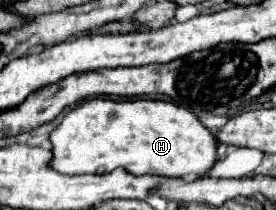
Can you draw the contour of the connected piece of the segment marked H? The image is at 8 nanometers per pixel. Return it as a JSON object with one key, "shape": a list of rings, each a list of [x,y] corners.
{"shape":[[[109,98],[83,100],[53,130],[51,144],[53,144],[51,168],[71,176],[109,174],[117,166],[123,166],[127,172],[135,176],[155,174],[181,178],[192,174],[201,177],[209,174],[209,170],[217,162],[217,138],[213,136],[213,132],[207,130],[191,110],[165,100],[127,100],[127,102],[115,102]]]}

